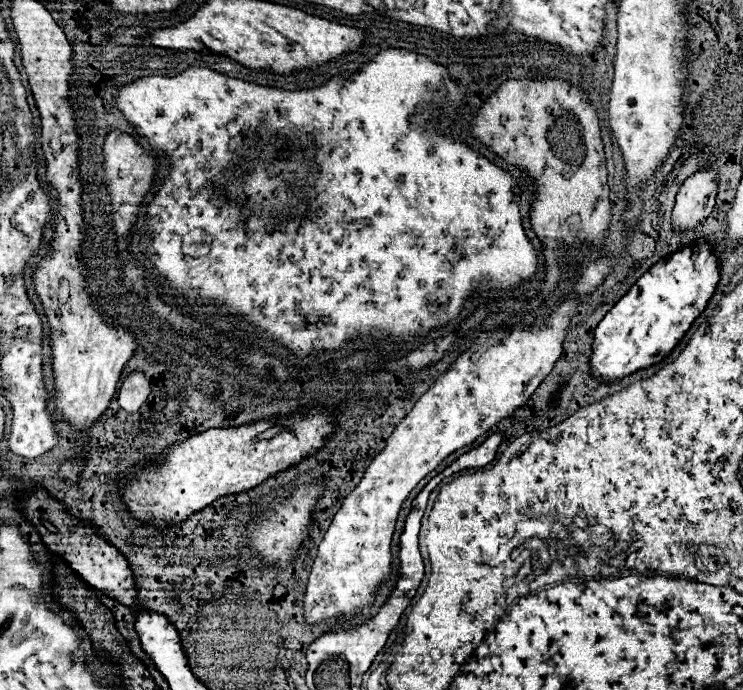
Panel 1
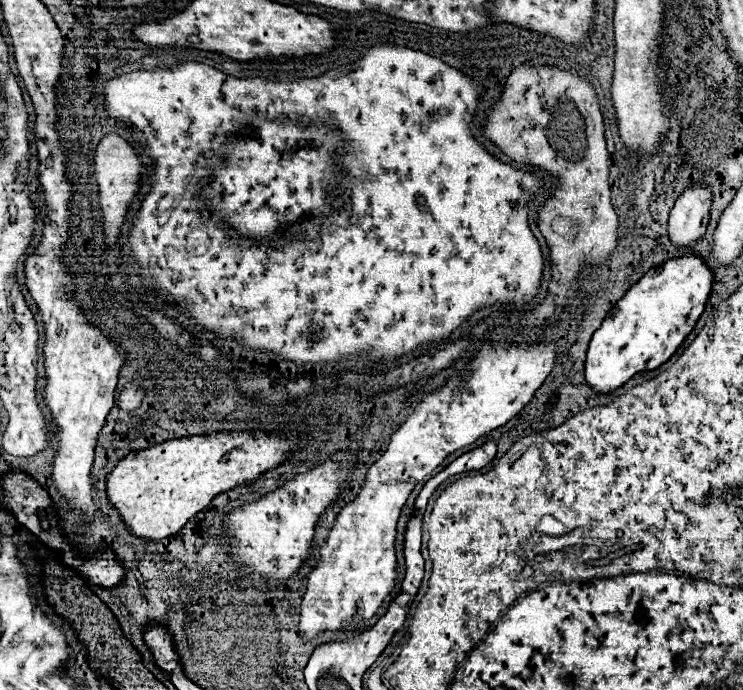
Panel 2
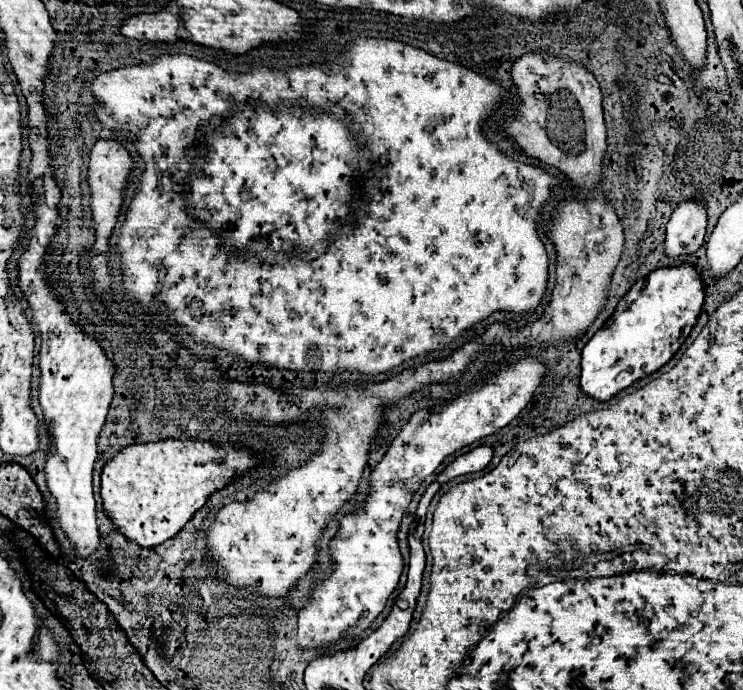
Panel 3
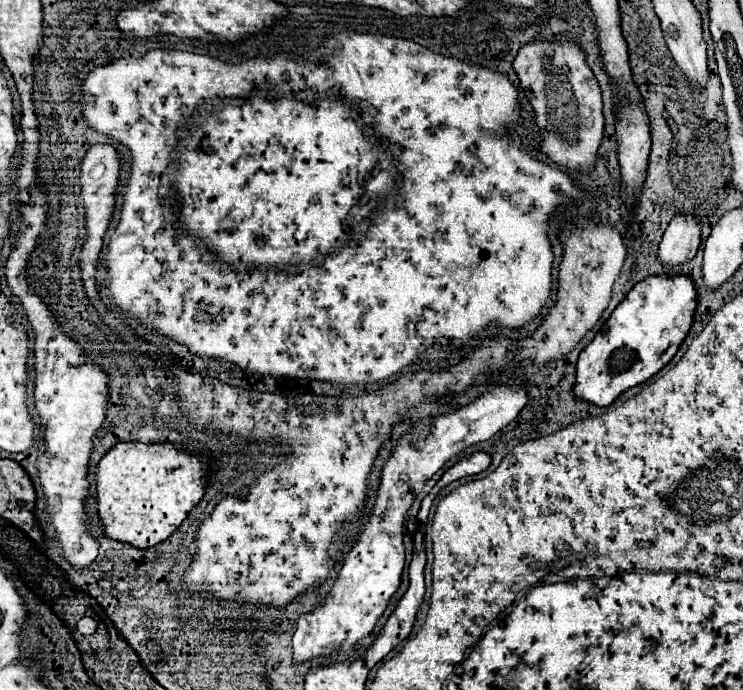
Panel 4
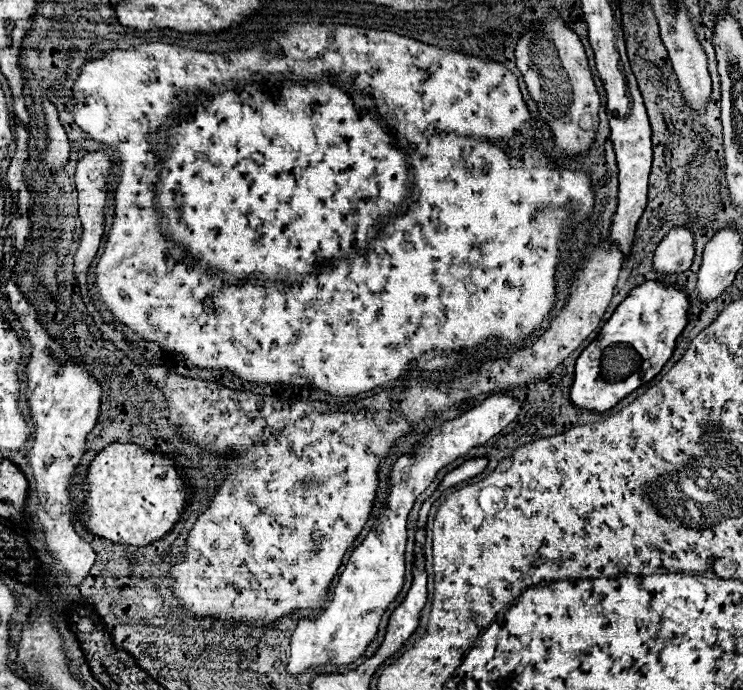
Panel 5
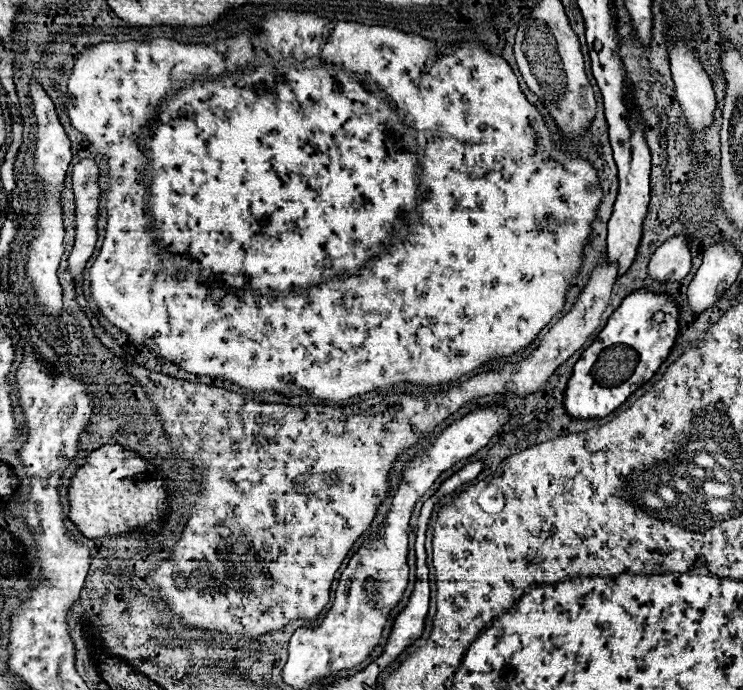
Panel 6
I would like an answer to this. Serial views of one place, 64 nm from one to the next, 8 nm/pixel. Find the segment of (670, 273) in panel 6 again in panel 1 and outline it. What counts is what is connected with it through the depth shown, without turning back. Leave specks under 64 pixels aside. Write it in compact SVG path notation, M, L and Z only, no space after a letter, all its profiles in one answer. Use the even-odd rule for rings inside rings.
M704 166L690 174L680 186L676 206L672 210L672 224L678 230L698 228L712 212L718 194L718 172Z

